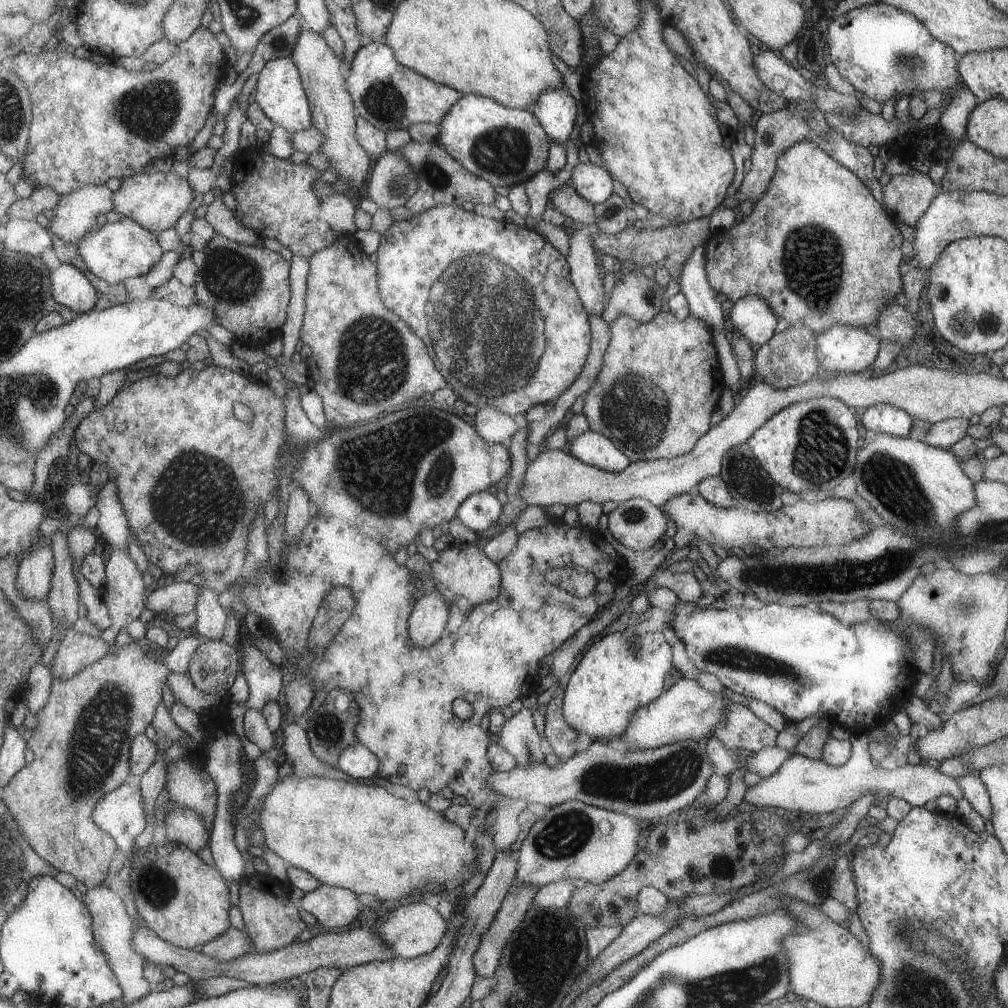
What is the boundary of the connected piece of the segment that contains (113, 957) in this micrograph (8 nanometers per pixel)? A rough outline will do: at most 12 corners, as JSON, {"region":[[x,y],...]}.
{"region":[[107,884],[88,889],[96,939],[124,989],[123,1002],[153,990],[132,945],[125,902]]}

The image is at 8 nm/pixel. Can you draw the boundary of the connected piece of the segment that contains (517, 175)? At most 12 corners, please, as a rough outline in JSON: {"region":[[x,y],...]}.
{"region":[[467,93],[435,142],[492,186],[546,166],[531,111]]}

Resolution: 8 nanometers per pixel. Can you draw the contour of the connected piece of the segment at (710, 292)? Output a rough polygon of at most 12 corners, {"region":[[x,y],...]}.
{"region":[[704,247],[681,269],[680,293],[691,315],[723,334],[723,314],[707,282]]}

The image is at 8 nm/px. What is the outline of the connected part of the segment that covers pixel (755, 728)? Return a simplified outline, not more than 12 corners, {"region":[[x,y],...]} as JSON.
{"region":[[730,702],[712,736],[726,749],[755,752],[777,733],[747,707]]}

